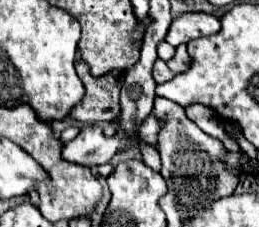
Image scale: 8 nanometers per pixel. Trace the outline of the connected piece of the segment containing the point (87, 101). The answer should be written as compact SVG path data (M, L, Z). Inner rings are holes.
M80 59L76 61L76 73L84 83L84 97L72 107L70 115L80 123L108 123L120 111L120 87L122 71L110 71L102 77L92 77L88 65ZM116 113L116 115L114 115Z

